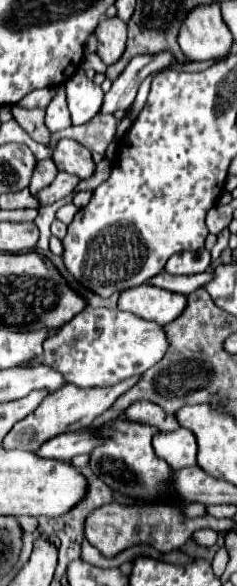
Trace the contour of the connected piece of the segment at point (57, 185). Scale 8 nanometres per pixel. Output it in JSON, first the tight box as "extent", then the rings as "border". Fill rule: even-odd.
{"extent":[35,173,79,205],"border":[[[57,173],[55,181],[53,181],[49,187],[41,189],[41,191],[35,195],[35,199],[39,199],[41,205],[51,205],[51,203],[55,203],[55,201],[59,201],[59,199],[71,195],[73,189],[77,187],[77,183],[79,183],[79,181],[77,181],[75,175]]]}

